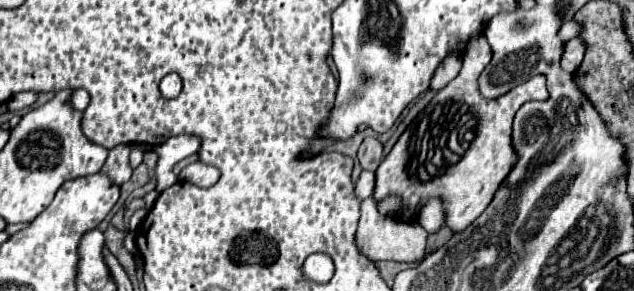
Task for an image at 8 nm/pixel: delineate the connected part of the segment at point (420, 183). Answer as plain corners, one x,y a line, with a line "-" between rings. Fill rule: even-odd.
485,35
473,37
463,57
463,69
445,85
433,101
415,117
389,155
375,171
373,201
381,203
385,197
399,197
401,205
417,215
431,197
439,199
445,213
445,227
451,233
463,231
489,205
497,185
513,167
515,153
511,149
511,121
517,107
531,100
546,100
549,96
545,75
535,75
497,99
483,99
477,89
479,73
490,63
491,48
-
423,149
423,167
421,167

